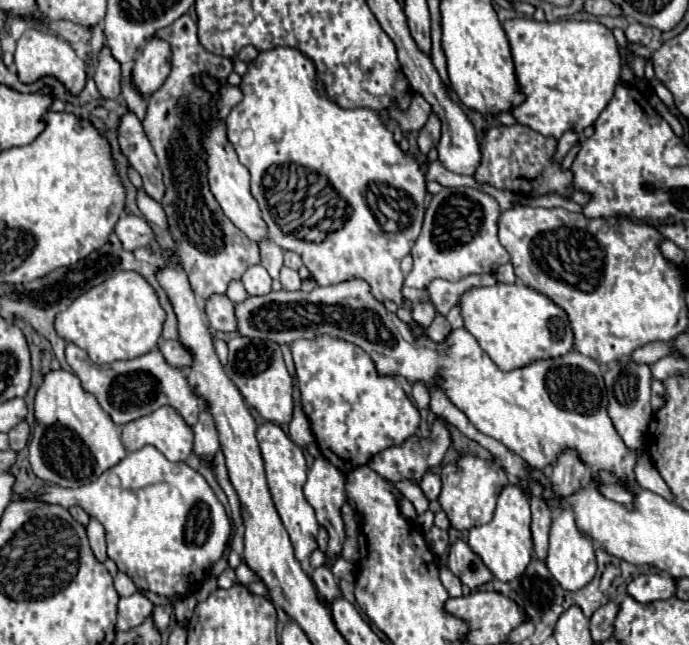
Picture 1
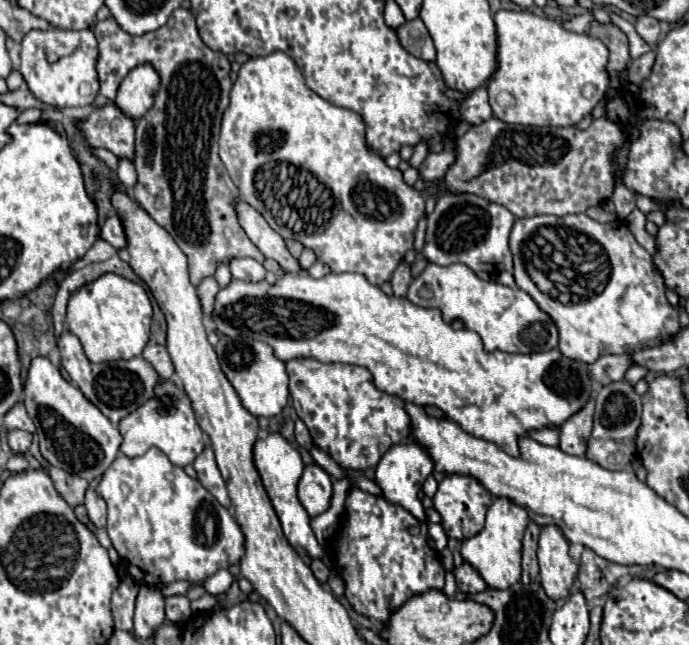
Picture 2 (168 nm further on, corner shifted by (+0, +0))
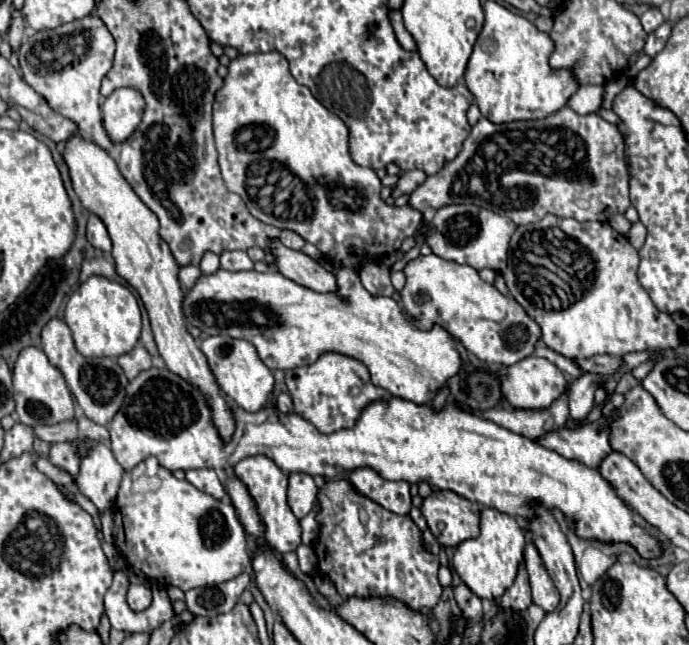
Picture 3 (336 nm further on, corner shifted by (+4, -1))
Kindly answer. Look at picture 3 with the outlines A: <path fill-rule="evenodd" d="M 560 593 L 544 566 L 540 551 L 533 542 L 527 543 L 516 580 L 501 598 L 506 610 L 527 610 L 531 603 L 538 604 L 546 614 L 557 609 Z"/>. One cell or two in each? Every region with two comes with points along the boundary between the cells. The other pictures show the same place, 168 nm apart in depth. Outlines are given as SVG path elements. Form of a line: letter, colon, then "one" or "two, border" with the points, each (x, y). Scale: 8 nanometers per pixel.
A: two, border (523, 560), (528, 581), (533, 601)

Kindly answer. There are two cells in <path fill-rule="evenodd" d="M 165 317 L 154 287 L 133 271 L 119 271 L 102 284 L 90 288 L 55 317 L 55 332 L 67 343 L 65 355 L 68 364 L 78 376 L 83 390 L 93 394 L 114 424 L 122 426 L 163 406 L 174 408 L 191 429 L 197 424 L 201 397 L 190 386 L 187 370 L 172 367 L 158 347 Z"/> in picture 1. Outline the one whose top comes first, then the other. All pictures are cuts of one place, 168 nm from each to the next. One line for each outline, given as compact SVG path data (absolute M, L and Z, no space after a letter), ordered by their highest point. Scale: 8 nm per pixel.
M119 271L102 284L78 296L55 317L55 332L66 343L76 344L98 365L133 360L157 347L164 327L165 311L154 287L138 272Z
M67 343L65 355L83 390L93 394L114 424L122 426L142 416L148 416L163 406L174 408L191 429L197 424L201 397L190 386L187 370L172 367L172 364L161 355L158 346L133 360L116 361L105 365L91 362L88 354L76 344Z

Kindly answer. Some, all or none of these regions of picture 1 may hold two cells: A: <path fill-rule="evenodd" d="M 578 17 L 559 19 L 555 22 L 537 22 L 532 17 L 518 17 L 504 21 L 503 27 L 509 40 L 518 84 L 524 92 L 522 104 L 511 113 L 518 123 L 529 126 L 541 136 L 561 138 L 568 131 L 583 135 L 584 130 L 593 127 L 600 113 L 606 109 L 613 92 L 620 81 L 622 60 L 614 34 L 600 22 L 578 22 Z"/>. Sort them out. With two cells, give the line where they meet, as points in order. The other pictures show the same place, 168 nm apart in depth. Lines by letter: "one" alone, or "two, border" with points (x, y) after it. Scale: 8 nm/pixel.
A: one

